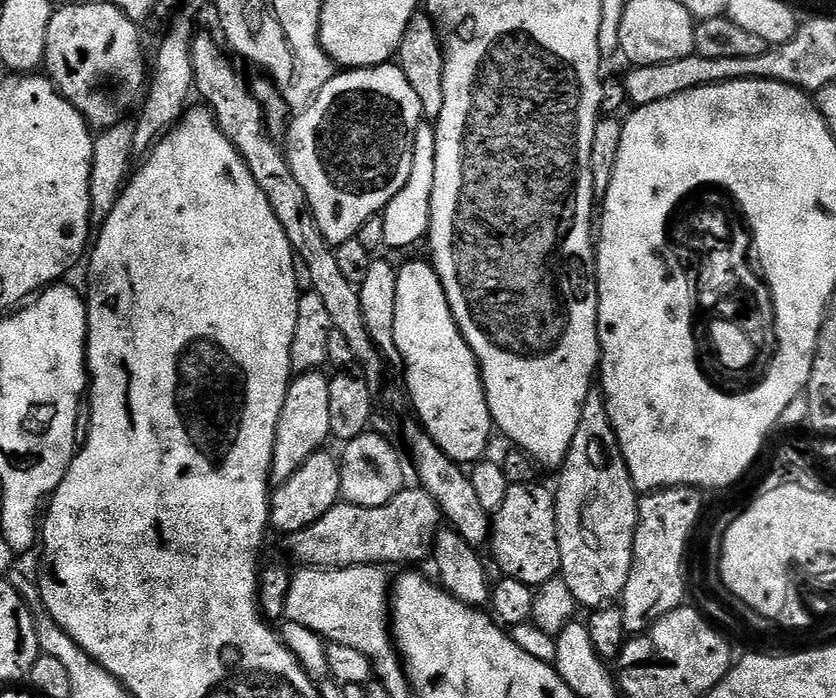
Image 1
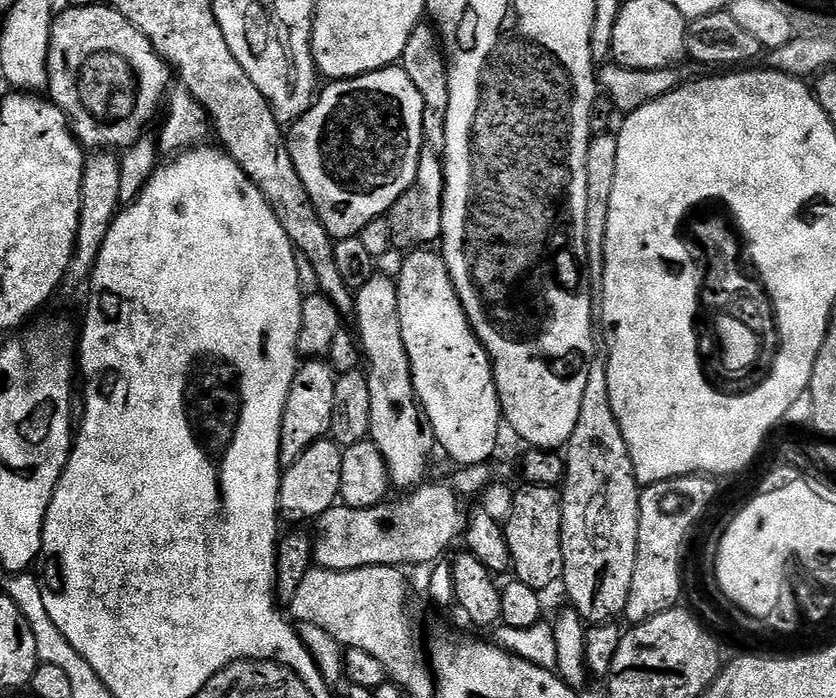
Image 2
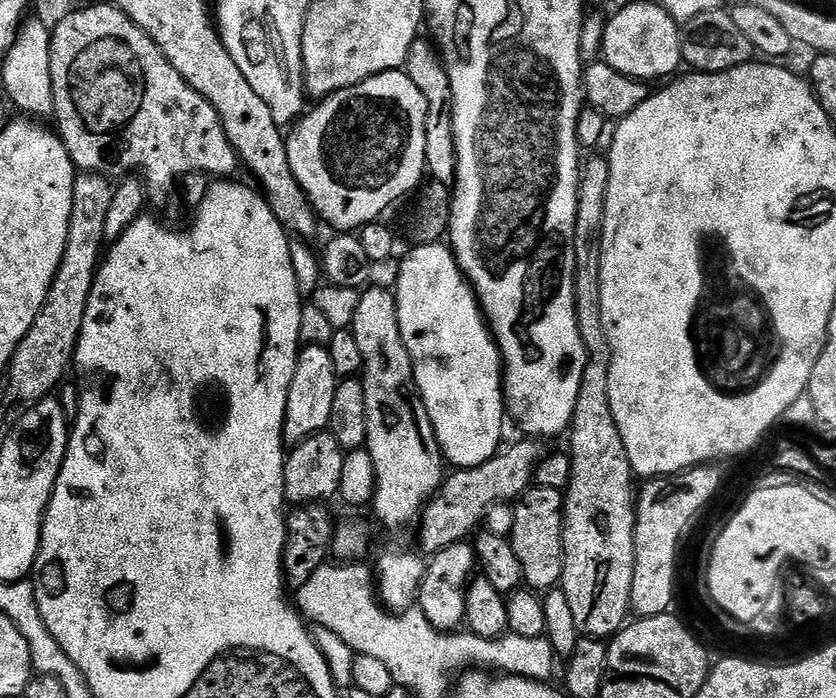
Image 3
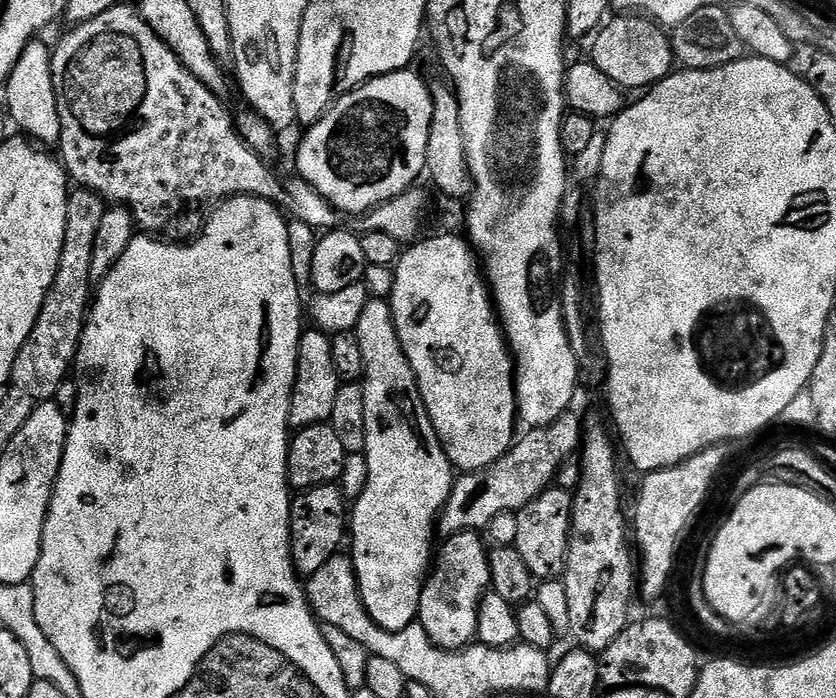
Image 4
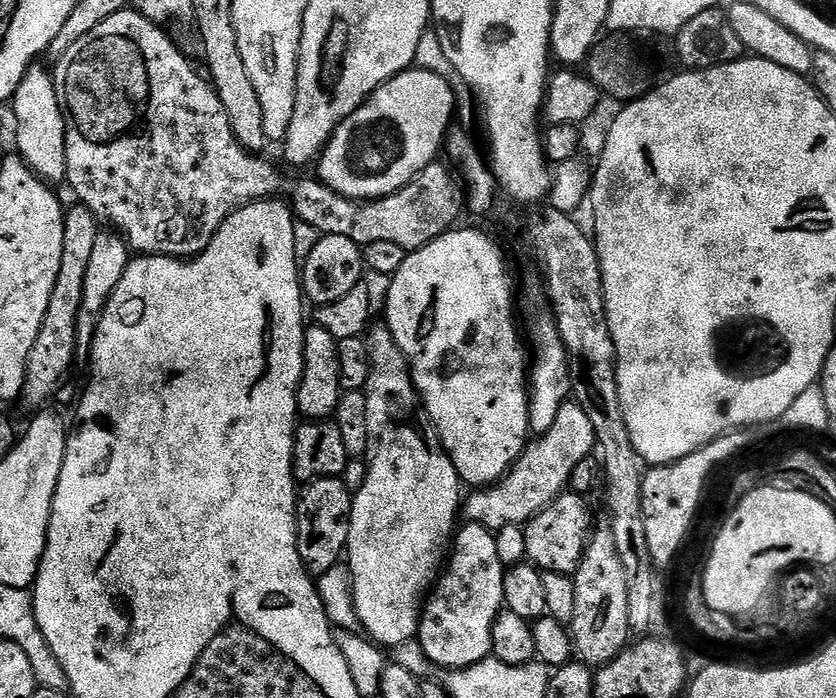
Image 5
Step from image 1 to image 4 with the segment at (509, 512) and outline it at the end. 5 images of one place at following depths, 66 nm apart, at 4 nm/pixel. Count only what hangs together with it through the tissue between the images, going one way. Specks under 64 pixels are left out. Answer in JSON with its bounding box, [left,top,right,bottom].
[514,486,572,581]

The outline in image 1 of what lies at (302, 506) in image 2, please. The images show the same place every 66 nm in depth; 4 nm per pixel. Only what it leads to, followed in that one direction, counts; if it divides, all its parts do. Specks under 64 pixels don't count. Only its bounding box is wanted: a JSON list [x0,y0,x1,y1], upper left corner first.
[268,450,342,534]

